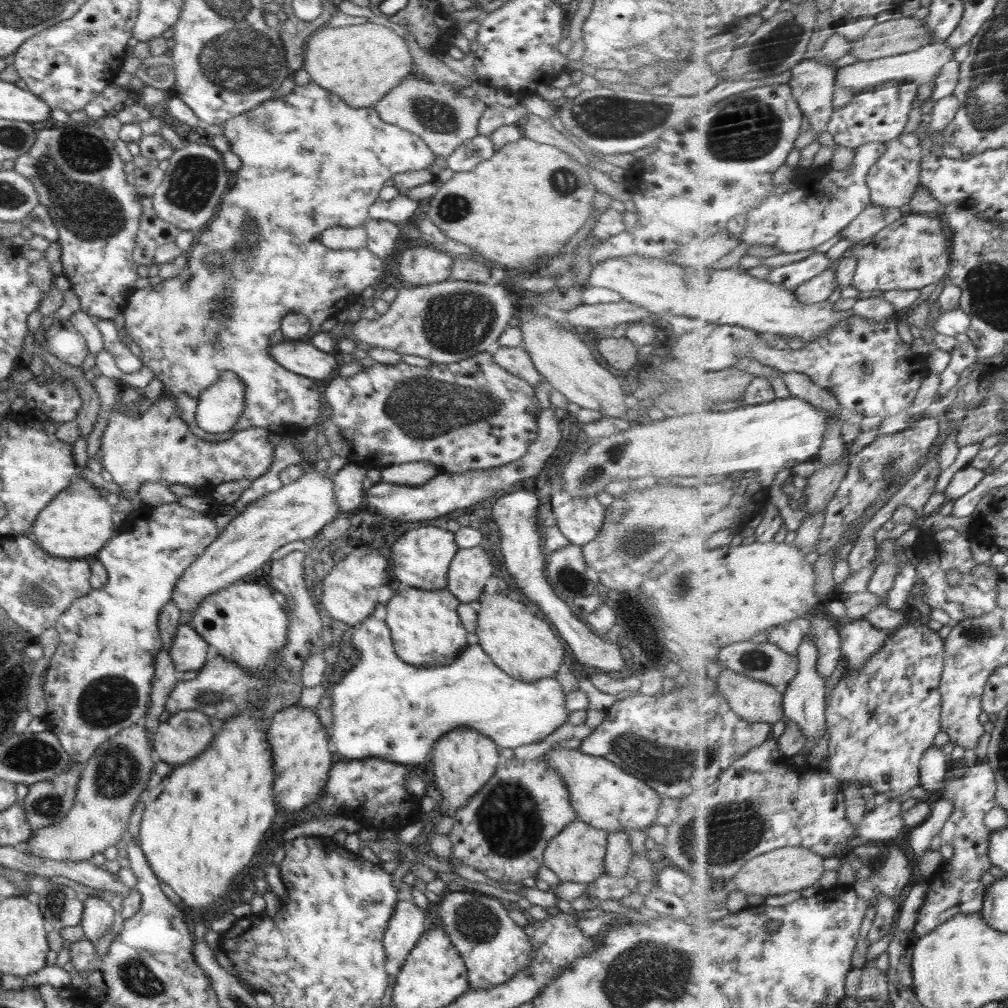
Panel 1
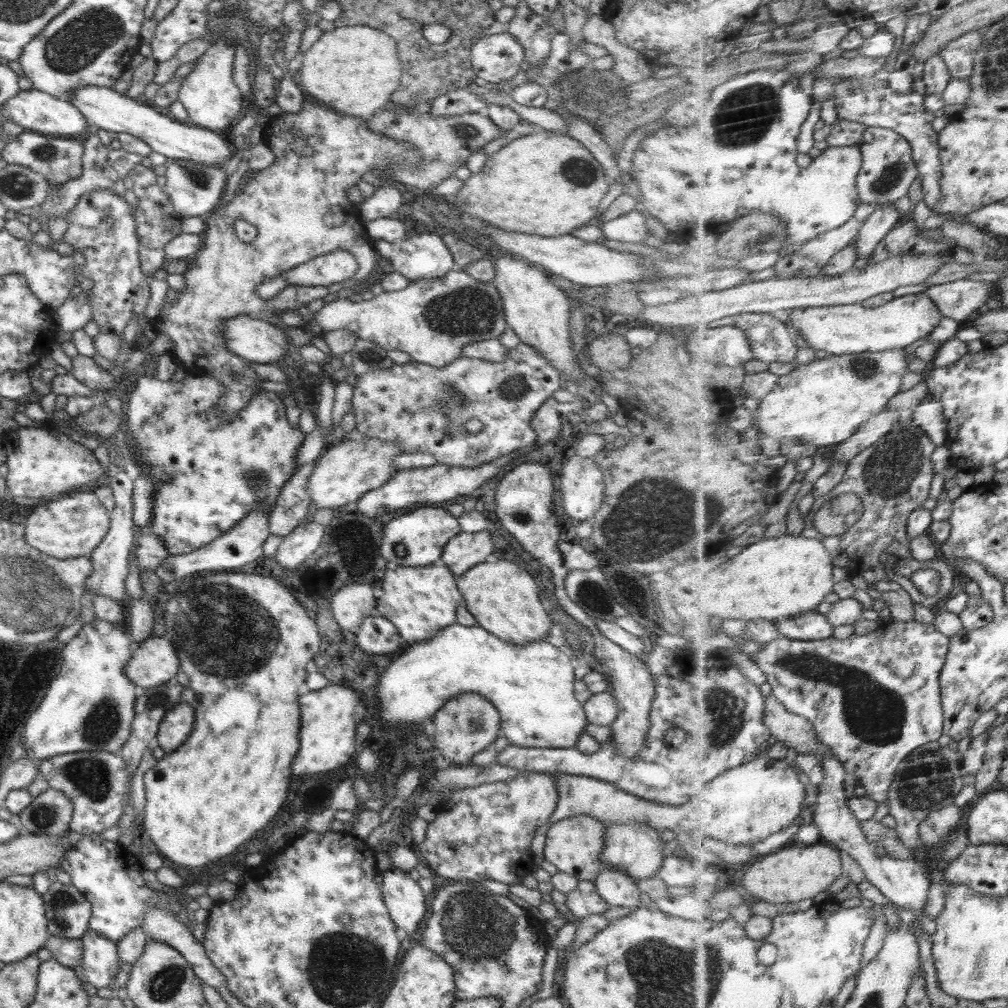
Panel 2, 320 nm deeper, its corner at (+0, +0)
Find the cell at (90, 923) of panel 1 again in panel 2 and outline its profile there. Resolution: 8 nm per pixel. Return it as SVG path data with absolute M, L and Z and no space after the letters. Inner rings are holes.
M88 930L82 937L81 944L83 953L80 964L85 974L83 980L97 989L108 987L119 970L116 943Z

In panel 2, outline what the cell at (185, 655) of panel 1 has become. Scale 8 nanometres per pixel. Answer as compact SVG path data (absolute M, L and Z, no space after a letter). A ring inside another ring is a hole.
M163 636L150 637L143 643L133 642L133 653L126 664L125 675L142 688L154 688L171 680L180 672L174 645Z

